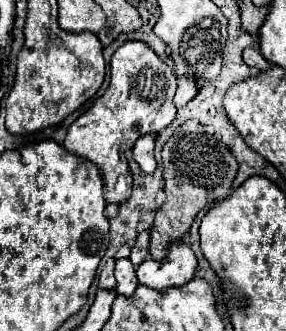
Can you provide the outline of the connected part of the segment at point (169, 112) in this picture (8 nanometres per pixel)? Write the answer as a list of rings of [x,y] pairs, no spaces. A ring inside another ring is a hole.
[[[141,41],[123,43],[111,57],[111,85],[95,99],[95,103],[69,127],[63,141],[65,149],[77,157],[85,157],[97,165],[107,203],[123,203],[131,195],[133,175],[127,167],[127,151],[143,135],[157,135],[175,119],[173,95],[177,79],[173,69],[163,63],[153,49]]]

